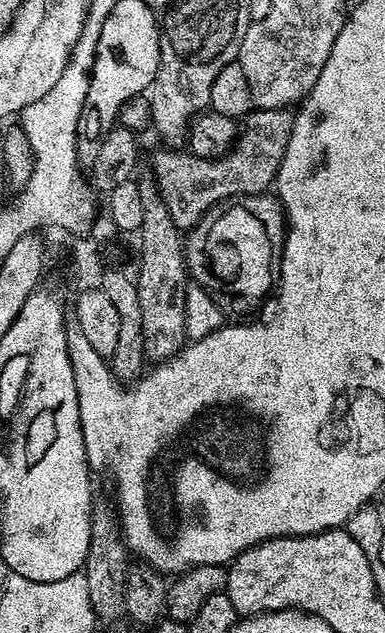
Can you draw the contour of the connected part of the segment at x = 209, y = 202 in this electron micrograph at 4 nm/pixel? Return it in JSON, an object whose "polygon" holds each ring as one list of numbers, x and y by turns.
{"polygon":[[252,109,246,118,242,119,241,129,230,150,220,158,202,158,179,148,162,148,151,158,149,174,155,179,156,188,172,216,172,222,180,231,186,232,195,226,199,219,216,209,228,200,238,199,249,194,261,194,272,189,275,177,279,175,281,160,285,156,285,148,291,139,295,114,286,110]]}

